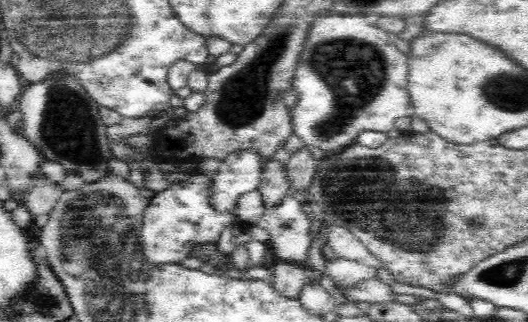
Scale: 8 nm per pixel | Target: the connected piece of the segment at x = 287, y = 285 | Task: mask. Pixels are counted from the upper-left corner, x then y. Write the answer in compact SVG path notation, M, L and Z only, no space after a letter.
M283 260L273 262L271 269L275 290L282 296L297 299L299 291L303 291L303 283L311 283L311 279L319 281L321 272L315 268L295 265L295 262Z

